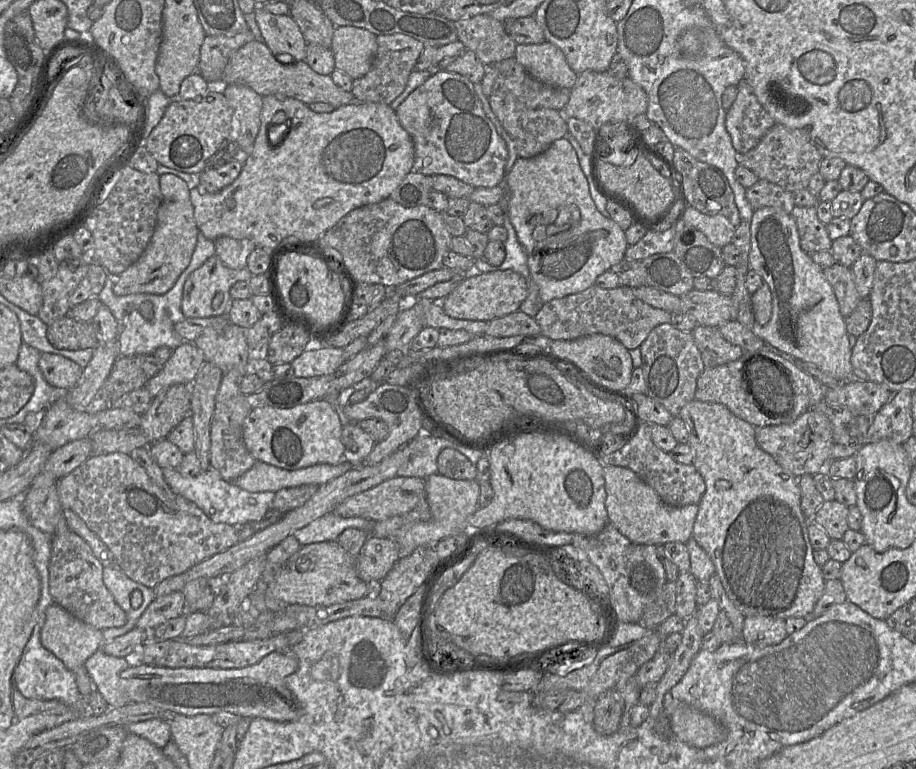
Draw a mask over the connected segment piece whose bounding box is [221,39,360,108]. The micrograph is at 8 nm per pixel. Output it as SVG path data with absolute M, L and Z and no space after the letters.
M256 39L239 48L227 63L221 81L230 84L242 84L250 87L261 96L275 95L295 98L303 103L328 103L335 108L360 103L352 92L337 86L330 75L316 73L305 61L291 64L280 62L264 42Z

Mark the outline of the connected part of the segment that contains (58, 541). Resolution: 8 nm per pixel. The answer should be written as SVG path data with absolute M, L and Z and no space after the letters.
M69 529L53 536L48 583L53 601L80 621L100 630L126 623L125 612L102 581L102 571L102 564L79 535Z

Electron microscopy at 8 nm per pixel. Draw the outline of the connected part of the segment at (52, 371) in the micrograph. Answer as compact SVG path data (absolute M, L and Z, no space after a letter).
M40 353L38 365L45 380L59 393L75 387L83 372L77 363L59 354Z

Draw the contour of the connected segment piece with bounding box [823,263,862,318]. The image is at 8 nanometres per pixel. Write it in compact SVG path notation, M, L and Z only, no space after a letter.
M835 263L823 270L823 273L833 288L842 316L848 317L862 299L857 291L851 269Z

